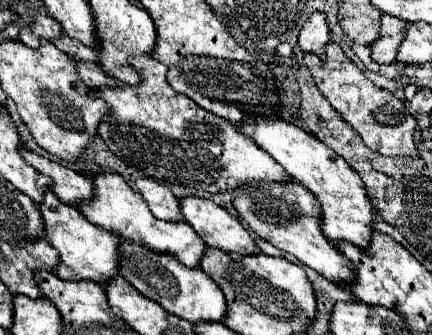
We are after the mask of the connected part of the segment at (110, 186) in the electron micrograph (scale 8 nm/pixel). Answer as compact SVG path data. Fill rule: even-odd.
M103 169L97 171L97 175L93 177L93 197L89 201L83 201L79 209L83 215L89 215L89 219L95 225L107 227L111 233L119 233L139 245L145 247L149 245L153 251L169 253L185 267L199 267L199 259L207 247L205 241L201 241L199 235L193 231L193 227L189 227L185 221L173 223L173 221L153 219L153 215L149 215L145 207L145 199L141 199L141 195L133 191L115 171L103 171Z

